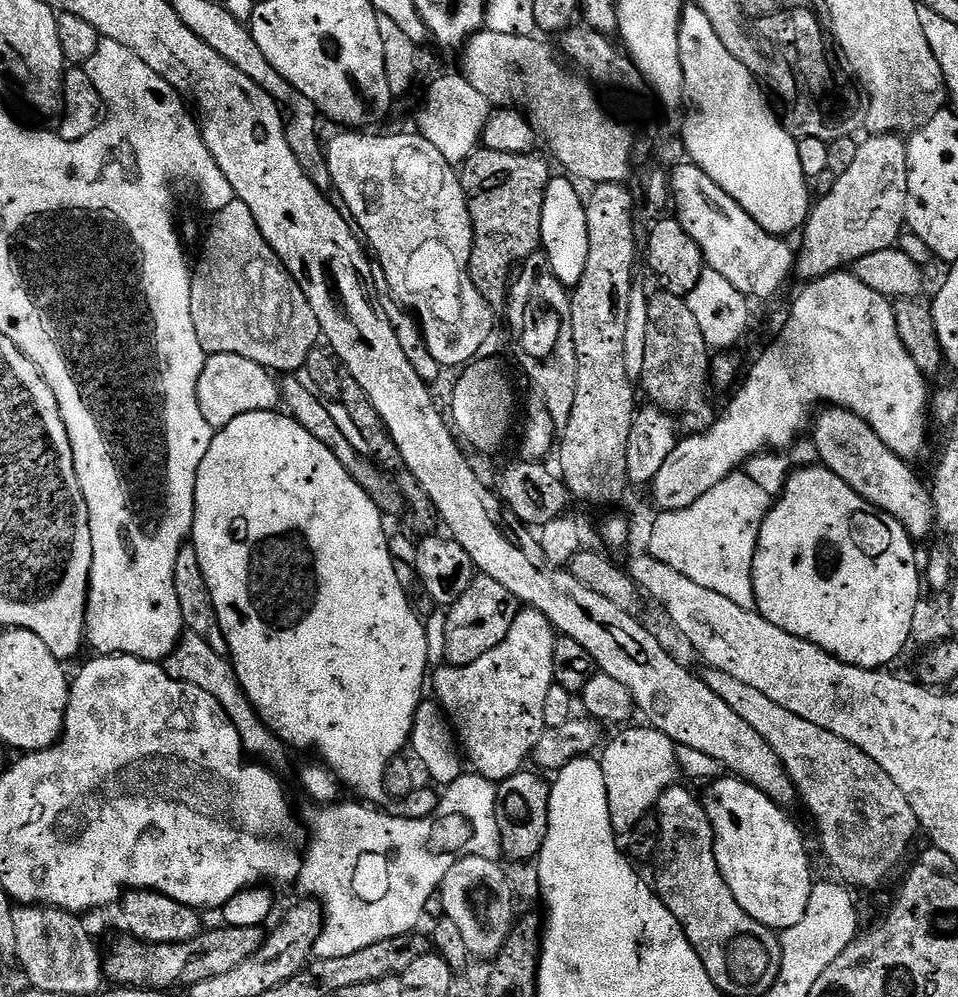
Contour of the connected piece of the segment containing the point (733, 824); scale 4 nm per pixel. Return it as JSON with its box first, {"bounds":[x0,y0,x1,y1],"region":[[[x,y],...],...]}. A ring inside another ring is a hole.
{"bounds":[702,774,814,930],"region":[[[731,774],[721,775],[702,792],[702,803],[716,835],[716,861],[730,894],[738,906],[762,926],[783,930],[798,926],[810,894],[814,877],[808,861],[808,848],[800,828],[762,790]]]}

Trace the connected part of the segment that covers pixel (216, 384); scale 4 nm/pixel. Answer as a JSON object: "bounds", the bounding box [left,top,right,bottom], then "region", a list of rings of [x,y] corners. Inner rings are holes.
{"bounds":[198,354,282,430],"region":[[[218,354],[205,359],[198,402],[202,406],[202,414],[206,414],[206,422],[210,422],[213,430],[219,430],[242,414],[277,411],[282,399],[277,377],[269,369],[238,354]]]}

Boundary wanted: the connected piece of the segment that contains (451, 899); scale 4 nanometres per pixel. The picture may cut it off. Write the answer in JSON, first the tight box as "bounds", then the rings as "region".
{"bounds":[438,856,518,958],"region":[[[463,856],[454,862],[454,866],[450,866],[446,878],[440,884],[438,904],[440,900],[444,907],[443,915],[454,922],[454,926],[458,926],[473,957],[495,958],[518,919],[518,911],[512,905],[512,884],[500,866],[497,861],[481,856]]]}

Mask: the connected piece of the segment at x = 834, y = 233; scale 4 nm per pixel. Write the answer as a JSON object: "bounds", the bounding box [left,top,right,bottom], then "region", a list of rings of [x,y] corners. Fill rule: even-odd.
{"bounds":[794,134,908,282],"region":[[[872,134],[867,137],[869,140],[865,144],[861,143],[857,147],[854,154],[854,162],[850,165],[850,170],[846,170],[846,174],[842,174],[836,178],[834,182],[834,190],[830,190],[830,194],[819,197],[811,205],[808,213],[808,221],[804,223],[802,229],[802,237],[804,241],[801,242],[800,248],[798,244],[798,255],[794,260],[794,272],[798,277],[801,276],[801,281],[811,282],[814,280],[820,280],[823,276],[828,276],[831,272],[839,272],[847,269],[849,266],[855,265],[856,261],[866,258],[866,254],[878,254],[878,250],[886,250],[893,247],[897,243],[896,240],[900,236],[900,231],[905,231],[906,217],[904,211],[908,205],[908,145],[899,135],[896,134]]]}

